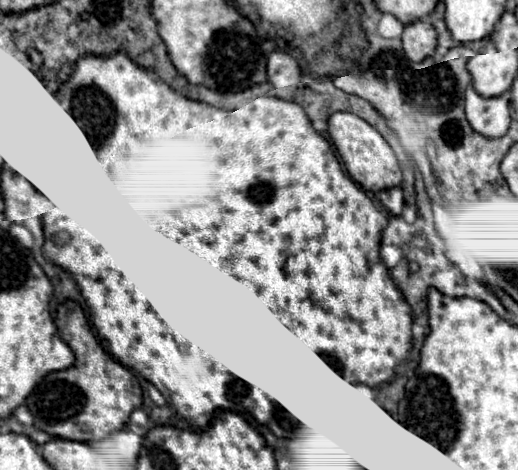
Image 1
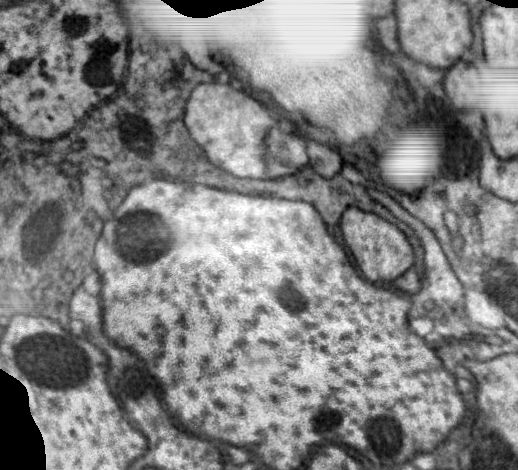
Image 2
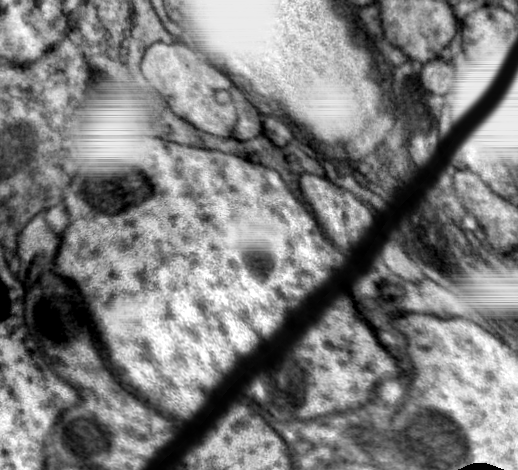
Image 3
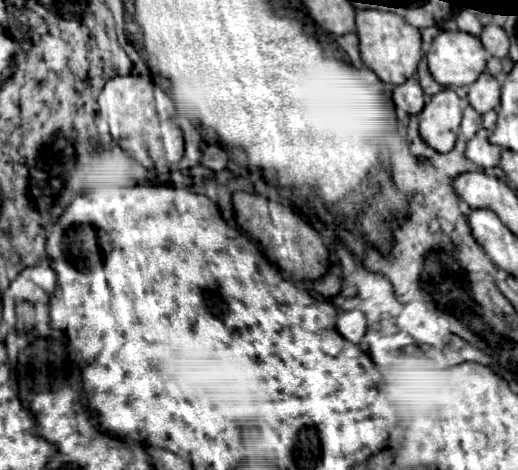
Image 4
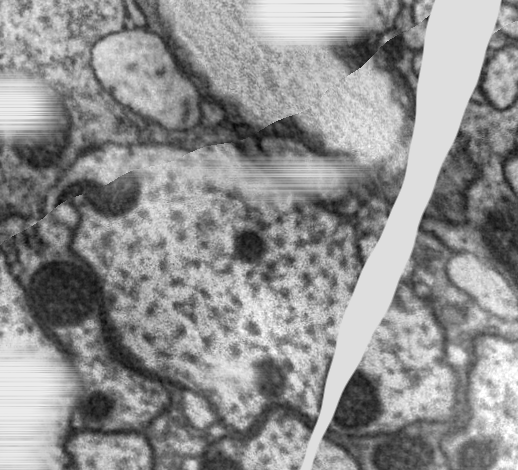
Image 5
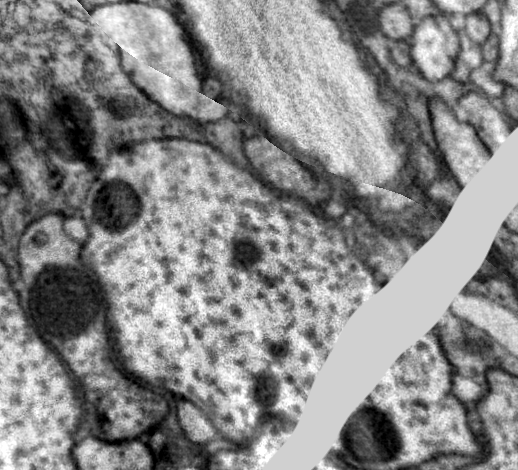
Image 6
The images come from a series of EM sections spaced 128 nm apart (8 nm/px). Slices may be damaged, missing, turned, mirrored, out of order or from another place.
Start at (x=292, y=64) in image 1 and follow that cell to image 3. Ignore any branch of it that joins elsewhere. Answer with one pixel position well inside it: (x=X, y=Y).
(x=278, y=133)

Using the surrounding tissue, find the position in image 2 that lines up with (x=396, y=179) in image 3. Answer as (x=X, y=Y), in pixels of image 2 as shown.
(x=434, y=207)

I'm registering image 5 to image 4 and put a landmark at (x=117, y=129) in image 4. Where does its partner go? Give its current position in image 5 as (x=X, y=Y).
(x=113, y=83)

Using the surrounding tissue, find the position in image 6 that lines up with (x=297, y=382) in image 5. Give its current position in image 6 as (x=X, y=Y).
(x=289, y=389)

